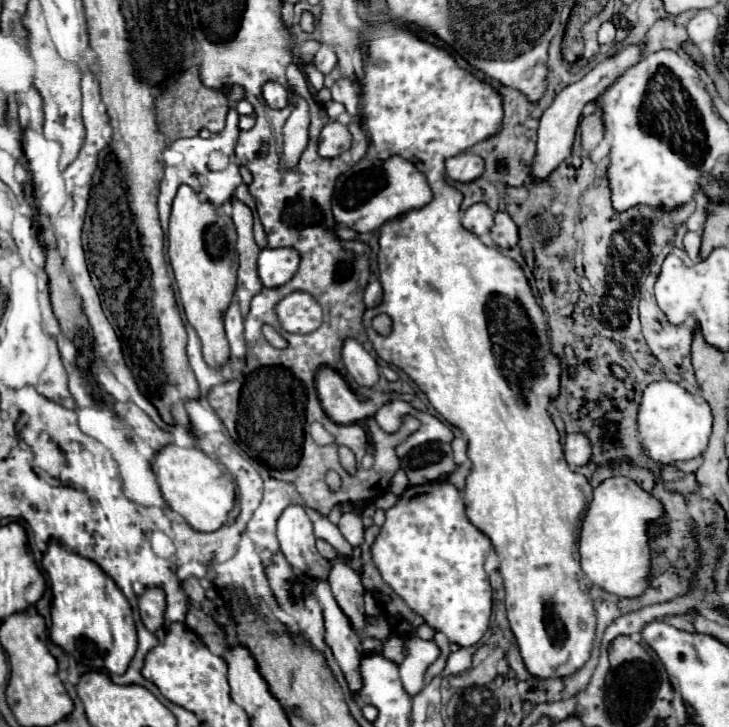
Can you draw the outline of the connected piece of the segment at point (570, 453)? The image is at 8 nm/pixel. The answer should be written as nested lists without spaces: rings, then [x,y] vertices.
[[[568,434],[566,436],[566,446],[564,446],[564,456],[570,466],[584,466],[588,464],[592,456],[592,444],[588,436],[584,434]]]

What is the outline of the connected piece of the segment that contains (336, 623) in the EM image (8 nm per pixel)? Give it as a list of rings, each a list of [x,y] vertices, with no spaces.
[[[320,580],[314,588],[314,596],[318,598],[318,604],[324,612],[326,622],[326,642],[334,652],[336,662],[340,664],[348,688],[352,696],[360,694],[362,688],[362,674],[360,674],[360,660],[362,660],[362,644],[356,630],[350,626],[348,618],[340,610],[330,584],[326,580]]]

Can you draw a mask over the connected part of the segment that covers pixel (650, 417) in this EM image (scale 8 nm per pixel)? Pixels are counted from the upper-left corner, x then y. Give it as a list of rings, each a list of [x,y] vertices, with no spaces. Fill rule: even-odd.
[[[654,382],[642,394],[638,408],[638,438],[642,448],[646,448],[646,456],[660,466],[702,456],[708,446],[712,425],[713,415],[706,400],[700,394],[686,392],[676,382]]]

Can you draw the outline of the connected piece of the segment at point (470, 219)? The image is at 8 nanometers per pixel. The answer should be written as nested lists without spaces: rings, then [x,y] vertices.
[[[474,204],[462,214],[462,226],[476,236],[490,232],[494,212],[486,204]]]

